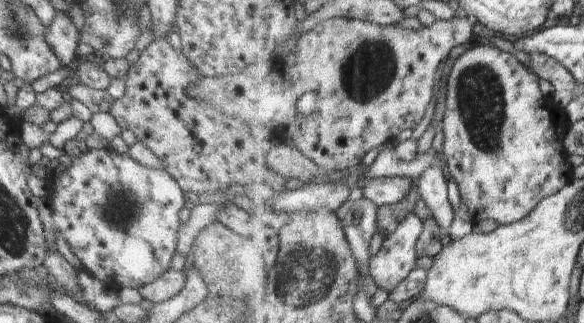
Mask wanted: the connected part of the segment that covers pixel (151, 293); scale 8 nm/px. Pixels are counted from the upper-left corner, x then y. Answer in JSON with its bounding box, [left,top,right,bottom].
[138,269,186,304]

